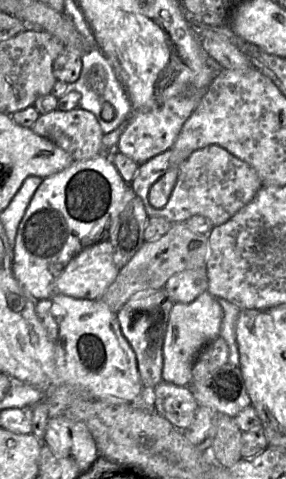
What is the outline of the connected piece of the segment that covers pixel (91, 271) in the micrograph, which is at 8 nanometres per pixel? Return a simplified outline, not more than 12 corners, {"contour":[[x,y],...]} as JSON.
{"contour":[[107,239],[83,249],[55,292],[99,299],[119,268]]}

